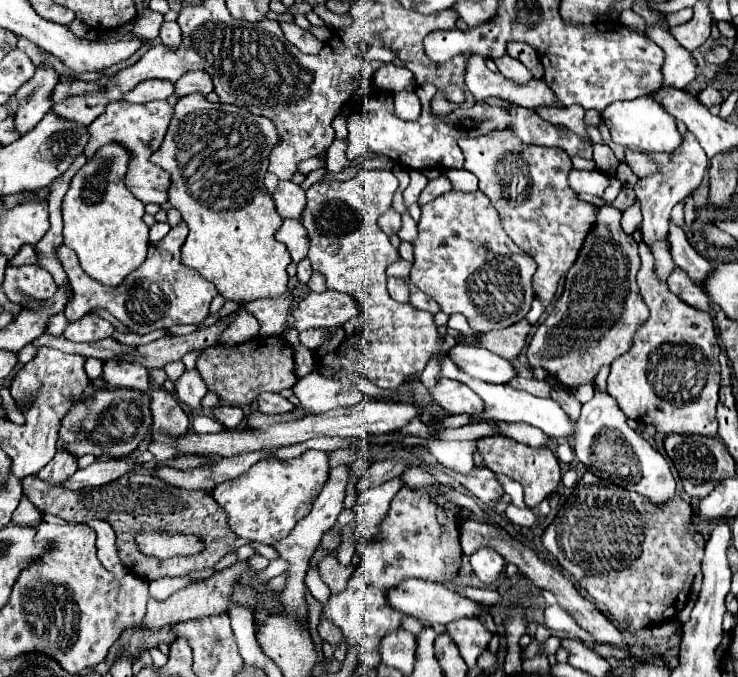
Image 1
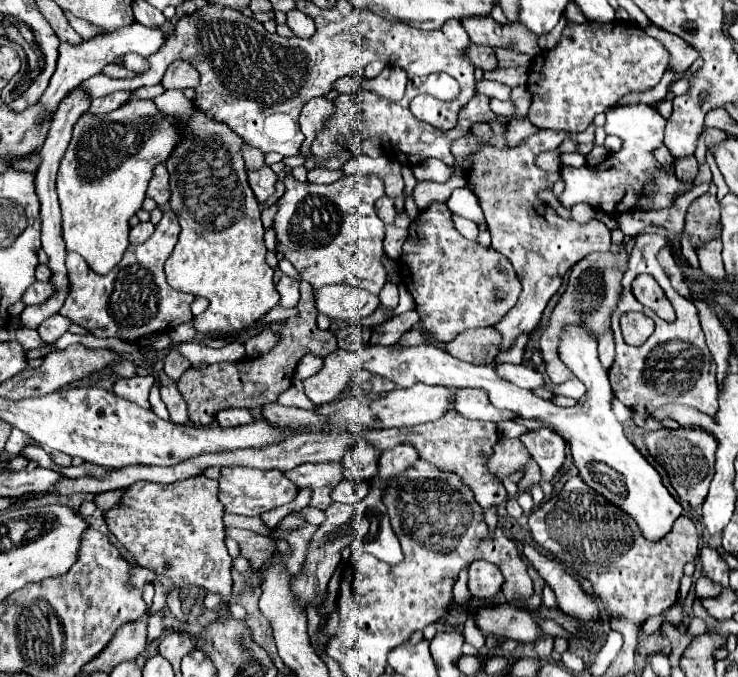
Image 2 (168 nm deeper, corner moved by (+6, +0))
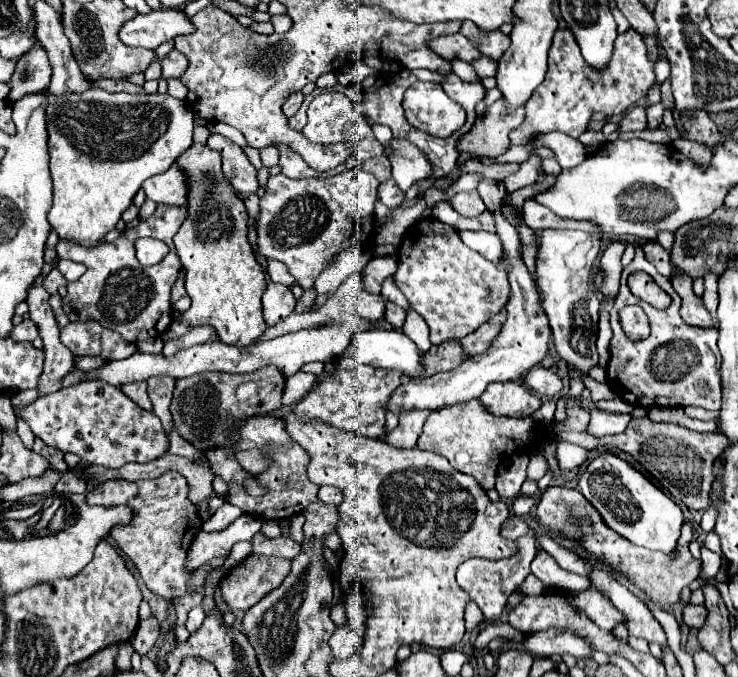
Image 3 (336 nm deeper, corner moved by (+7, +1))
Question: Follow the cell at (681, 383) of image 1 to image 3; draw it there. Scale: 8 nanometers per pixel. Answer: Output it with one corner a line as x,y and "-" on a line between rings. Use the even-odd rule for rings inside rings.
636,246
636,256
630,266
624,268
622,280
620,280
620,292
616,296
614,308
610,312
612,322
612,342
610,342
610,360
608,360
608,384
616,390
616,394
638,408
650,408
650,406
700,406
706,410
720,410
722,400
722,386
720,386
720,354
716,358
718,346
718,324
712,328
696,328
684,324
684,320
678,316
678,294
672,288
672,282
666,280
650,262
646,256
642,256
642,248
-
634,270
644,270
654,278
654,282
672,298
672,304
666,310
658,310
650,306
648,302
642,302
636,298
630,288
626,286
626,276
-
628,304
638,304
648,316
650,322
650,336
644,340
630,340
620,322
618,322
618,310
622,310

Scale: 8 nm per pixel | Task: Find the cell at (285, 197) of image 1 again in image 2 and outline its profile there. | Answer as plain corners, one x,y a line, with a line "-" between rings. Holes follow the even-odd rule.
267,165
261,167
259,171
249,171
249,181
251,181
251,189
259,203
265,203
275,193
277,175

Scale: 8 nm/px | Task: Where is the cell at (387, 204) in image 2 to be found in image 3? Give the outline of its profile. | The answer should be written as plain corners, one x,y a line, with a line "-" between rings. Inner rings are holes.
386,180
386,182
382,182
380,188
378,188
378,198
380,198
380,202
386,204
388,208
400,206
400,204
404,202
404,196
406,196
406,194
396,186
394,180

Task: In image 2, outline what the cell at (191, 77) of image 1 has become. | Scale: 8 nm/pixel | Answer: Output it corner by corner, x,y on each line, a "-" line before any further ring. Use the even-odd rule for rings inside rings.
173,61
161,81
165,89
187,89
199,85
199,73
187,61

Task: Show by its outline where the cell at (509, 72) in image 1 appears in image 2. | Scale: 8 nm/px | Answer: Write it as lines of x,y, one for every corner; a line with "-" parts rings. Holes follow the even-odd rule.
471,45
471,49
467,49
467,57
471,57
471,63
483,71
489,69
497,69
499,61
493,53
491,47
479,47
479,45

